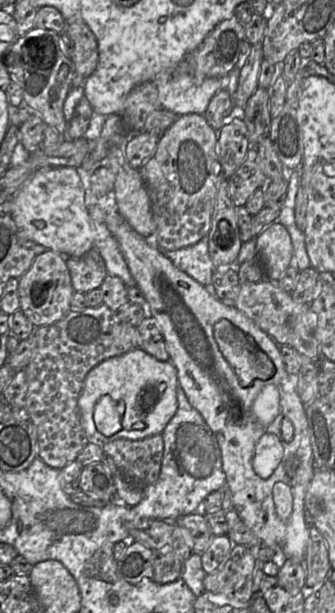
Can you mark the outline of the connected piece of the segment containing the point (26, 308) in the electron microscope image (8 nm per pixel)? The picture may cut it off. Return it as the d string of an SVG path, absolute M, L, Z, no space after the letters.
M52 250L36 255L29 270L19 278L18 293L20 298L20 310L34 324L35 327L51 325L63 319L72 309L71 299L75 292L66 258Z

